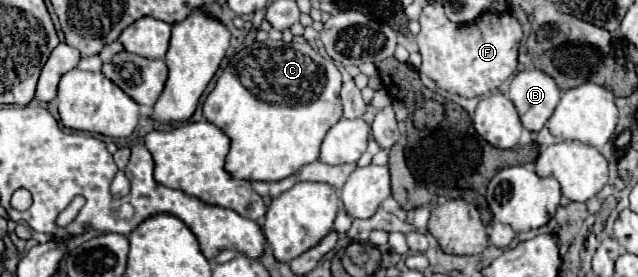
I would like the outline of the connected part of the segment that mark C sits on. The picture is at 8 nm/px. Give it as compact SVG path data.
M255 43L239 51L203 103L203 117L219 127L231 141L231 149L225 157L225 171L233 179L281 181L299 171L303 165L317 161L325 133L341 119L339 91L339 69L329 57L321 57L307 43L289 43L285 47Z

